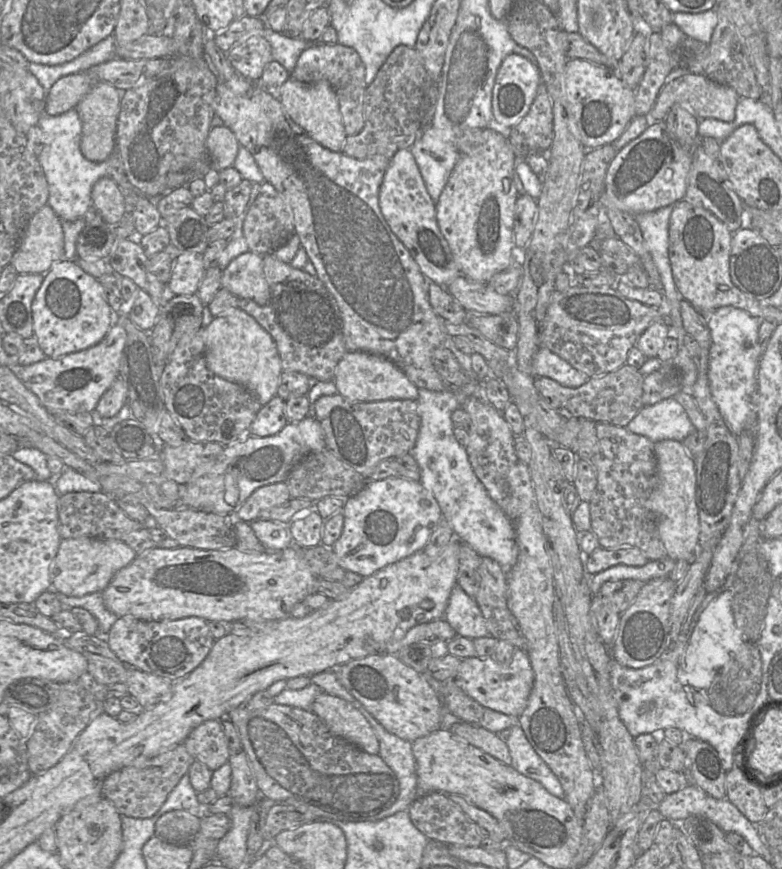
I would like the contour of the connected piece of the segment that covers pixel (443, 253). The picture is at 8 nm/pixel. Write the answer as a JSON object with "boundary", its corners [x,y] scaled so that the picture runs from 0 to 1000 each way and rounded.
{"boundary":[[[510,173],[499,183],[485,220],[485,237],[500,266],[523,288],[549,325],[570,330],[590,318],[587,305],[560,260],[558,235],[545,217],[524,173]]]}

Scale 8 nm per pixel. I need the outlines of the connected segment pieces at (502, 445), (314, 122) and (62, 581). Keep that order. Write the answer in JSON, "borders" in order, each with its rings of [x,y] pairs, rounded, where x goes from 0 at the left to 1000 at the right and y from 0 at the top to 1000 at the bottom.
{"borders":[[[[611,455],[595,459],[588,471],[596,473],[602,483],[598,495],[600,510],[596,520],[606,544],[620,560],[628,574],[643,587],[656,601],[660,609],[660,623],[664,638],[659,650],[647,657],[648,696],[659,709],[674,736],[673,750],[683,773],[683,787],[674,811],[660,831],[668,837],[675,853],[711,892],[720,907],[723,919],[733,931],[735,939],[746,945],[757,915],[765,907],[765,893],[758,885],[744,853],[740,819],[731,809],[721,785],[715,759],[715,743],[708,715],[710,672],[702,627],[694,612],[693,595],[688,585],[682,556],[675,536],[659,521],[659,502],[643,476],[637,474]]],[[[370,90],[359,100],[357,113],[367,133],[414,170],[437,175],[444,154],[440,148],[431,109],[419,93],[389,97]]],[[[113,618],[81,620],[69,643],[65,678],[91,687],[105,687],[120,681],[130,682],[146,662],[175,640],[166,628],[153,621]]]]}

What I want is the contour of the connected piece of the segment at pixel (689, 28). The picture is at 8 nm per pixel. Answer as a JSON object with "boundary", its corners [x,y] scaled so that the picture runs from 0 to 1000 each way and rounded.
{"boundary":[[[914,10],[895,15],[863,14],[859,16],[863,26],[879,43],[884,43],[902,51],[907,51],[912,36],[917,29]]]}

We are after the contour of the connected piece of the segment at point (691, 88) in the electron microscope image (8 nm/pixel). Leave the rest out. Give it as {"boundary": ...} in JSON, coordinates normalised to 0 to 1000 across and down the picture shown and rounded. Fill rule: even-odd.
{"boundary":[[[861,83],[845,102],[836,123],[831,127],[832,138],[848,139],[854,128],[863,120],[876,120],[894,137],[910,136],[935,140],[940,136],[940,125],[945,109],[935,100],[918,97],[900,85],[882,83]]]}

